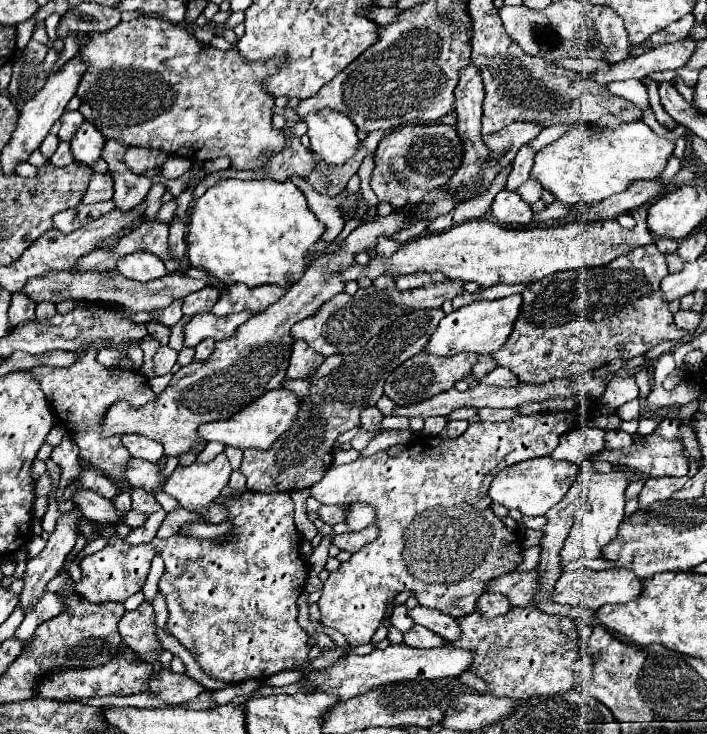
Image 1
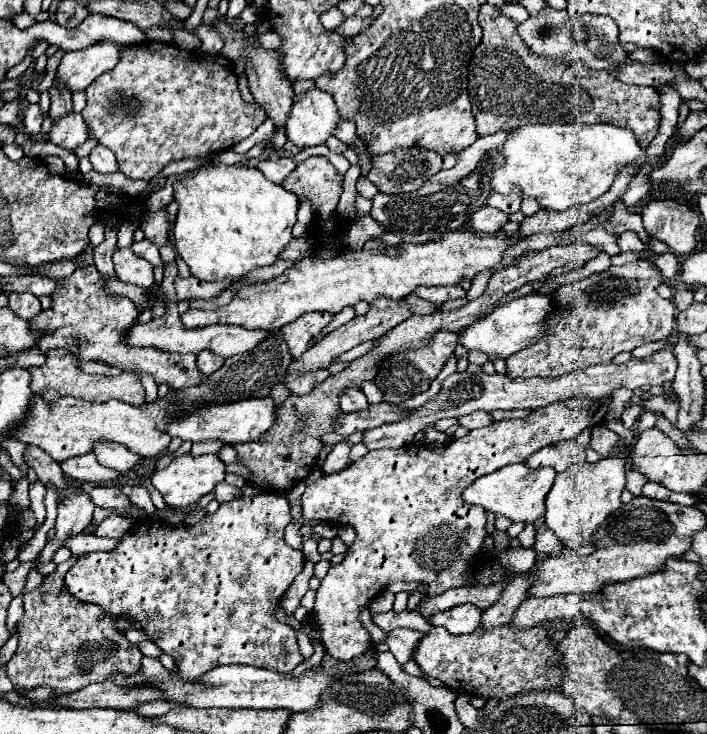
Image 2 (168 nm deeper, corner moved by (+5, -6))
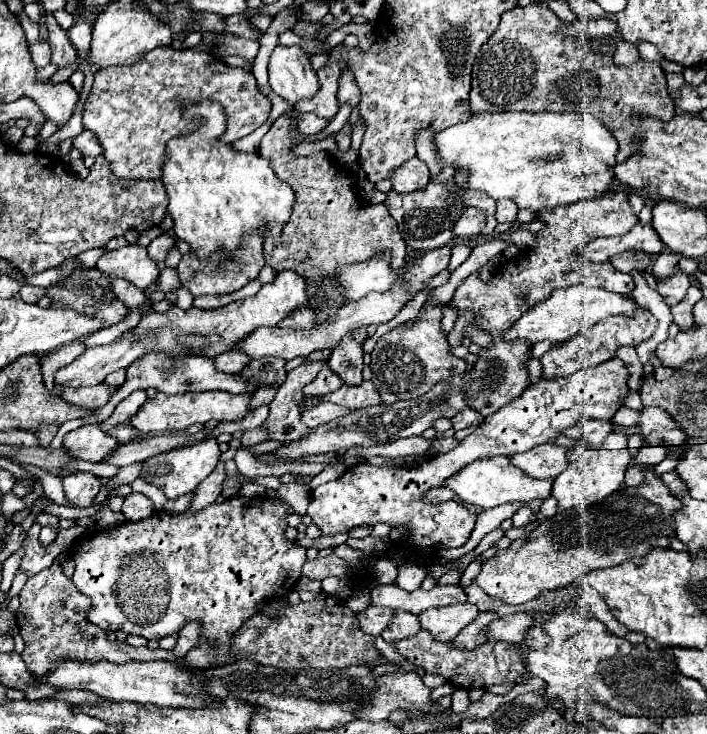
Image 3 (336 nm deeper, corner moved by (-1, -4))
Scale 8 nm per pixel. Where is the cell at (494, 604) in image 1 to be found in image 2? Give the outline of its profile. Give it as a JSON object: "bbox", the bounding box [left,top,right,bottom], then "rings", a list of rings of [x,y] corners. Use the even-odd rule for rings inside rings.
{"bbox":[429,604,483,634],"rings":[[[465,604],[465,606],[455,606],[455,608],[449,608],[445,612],[433,614],[429,618],[429,624],[443,626],[451,634],[471,634],[473,630],[479,628],[481,614],[483,612],[479,608],[473,608],[471,604]]]}

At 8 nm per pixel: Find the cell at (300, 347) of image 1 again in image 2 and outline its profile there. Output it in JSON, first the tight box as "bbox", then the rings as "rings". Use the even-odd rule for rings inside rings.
{"bbox":[285,370,329,396],"rings":[[[321,370],[321,372],[313,372],[313,374],[303,374],[303,376],[293,374],[293,376],[287,378],[287,384],[285,386],[293,394],[303,396],[303,394],[309,394],[315,388],[315,384],[321,384],[325,378],[329,378],[329,370]]]}

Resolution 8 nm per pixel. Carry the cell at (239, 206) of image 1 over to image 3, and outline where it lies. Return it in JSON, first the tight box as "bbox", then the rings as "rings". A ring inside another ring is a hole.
{"bbox":[163,100,295,270],"rings":[[[205,100],[187,108],[189,118],[203,118],[203,126],[167,144],[167,162],[163,166],[163,184],[169,196],[167,212],[173,216],[173,232],[185,240],[199,260],[219,254],[219,270],[233,260],[247,234],[265,238],[271,234],[279,246],[283,226],[291,218],[295,192],[279,180],[269,160],[259,154],[243,154],[221,144],[217,138],[225,132],[225,114],[217,102]]]}

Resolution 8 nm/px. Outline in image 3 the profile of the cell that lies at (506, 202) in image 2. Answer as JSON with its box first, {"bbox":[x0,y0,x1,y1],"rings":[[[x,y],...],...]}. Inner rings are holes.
{"bbox":[495,200,517,222],"rings":[[[509,200],[497,202],[495,218],[497,218],[497,222],[513,222],[513,220],[517,220],[517,206],[513,202],[509,202]]]}

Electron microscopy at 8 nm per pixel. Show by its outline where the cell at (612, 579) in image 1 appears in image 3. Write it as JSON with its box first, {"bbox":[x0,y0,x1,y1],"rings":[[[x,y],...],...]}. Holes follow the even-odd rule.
{"bbox":[487,612,535,644],"rings":[[[517,612],[497,618],[487,626],[489,640],[505,640],[521,644],[527,636],[527,630],[535,624],[535,616],[531,612]]]}

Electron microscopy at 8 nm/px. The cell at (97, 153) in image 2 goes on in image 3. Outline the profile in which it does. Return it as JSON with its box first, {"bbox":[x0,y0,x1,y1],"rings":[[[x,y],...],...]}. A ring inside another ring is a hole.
{"bbox":[73,130,103,156],"rings":[[[83,130],[79,136],[73,138],[73,146],[79,148],[79,152],[83,156],[101,156],[103,154],[103,146],[99,146],[99,140],[95,138],[95,134],[91,134],[89,130]]]}

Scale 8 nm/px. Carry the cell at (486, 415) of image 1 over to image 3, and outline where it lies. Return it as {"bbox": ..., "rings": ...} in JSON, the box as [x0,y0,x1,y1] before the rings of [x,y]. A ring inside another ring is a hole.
{"bbox":[451,408,483,430],"rings":[[[467,408],[467,410],[459,412],[455,418],[451,418],[451,422],[453,422],[453,428],[455,428],[455,430],[469,428],[469,426],[473,426],[473,424],[481,422],[481,420],[483,420],[483,416],[481,416],[477,410],[471,410],[471,408]]]}

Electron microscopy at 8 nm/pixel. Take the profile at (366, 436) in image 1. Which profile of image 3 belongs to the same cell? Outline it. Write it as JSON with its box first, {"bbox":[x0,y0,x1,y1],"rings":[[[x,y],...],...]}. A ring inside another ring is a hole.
{"bbox":[265,362,327,442],"rings":[[[311,362],[311,364],[303,364],[299,368],[293,368],[287,374],[287,380],[279,386],[279,392],[275,396],[275,400],[269,404],[271,414],[265,420],[265,428],[269,432],[269,436],[273,440],[281,440],[281,442],[293,442],[295,438],[303,438],[303,434],[307,434],[307,426],[303,426],[299,414],[299,400],[305,398],[303,388],[315,380],[315,374],[319,374],[319,370],[325,366],[327,362]]]}

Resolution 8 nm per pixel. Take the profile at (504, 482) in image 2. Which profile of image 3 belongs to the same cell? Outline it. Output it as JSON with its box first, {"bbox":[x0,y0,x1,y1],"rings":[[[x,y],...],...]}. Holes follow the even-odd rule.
{"bbox":[445,456,553,508],"rings":[[[495,456],[495,458],[481,458],[477,462],[471,462],[463,470],[459,470],[455,476],[451,476],[445,482],[445,486],[449,486],[463,502],[475,504],[479,508],[493,508],[493,506],[509,504],[509,502],[521,502],[521,504],[529,504],[533,500],[543,502],[551,496],[553,480],[531,478],[523,474],[523,470],[519,470],[517,466],[511,466],[509,458]]]}

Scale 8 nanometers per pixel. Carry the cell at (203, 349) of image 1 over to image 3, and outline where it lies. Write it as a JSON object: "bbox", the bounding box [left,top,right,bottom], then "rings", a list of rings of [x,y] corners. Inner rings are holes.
{"bbox":[213,350,249,374],"rings":[[[229,350],[227,354],[219,354],[219,358],[213,358],[213,364],[217,370],[227,372],[227,374],[237,374],[243,370],[243,366],[249,362],[247,354],[239,354],[235,350]]]}

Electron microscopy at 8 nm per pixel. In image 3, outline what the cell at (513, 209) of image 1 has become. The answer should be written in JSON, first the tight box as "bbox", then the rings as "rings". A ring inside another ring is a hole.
{"bbox":[453,208,485,238],"rings":[[[467,208],[463,212],[463,216],[455,222],[455,230],[453,234],[459,238],[467,238],[467,236],[479,236],[479,232],[485,228],[485,212],[479,208]]]}

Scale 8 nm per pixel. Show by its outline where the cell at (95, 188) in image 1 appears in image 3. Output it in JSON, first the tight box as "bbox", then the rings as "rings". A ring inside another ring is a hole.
{"bbox":[232,120,272,153],"rings":[[[268,120],[251,134],[233,142],[232,147],[240,152],[255,153],[258,151],[263,136],[268,132],[272,123]]]}

